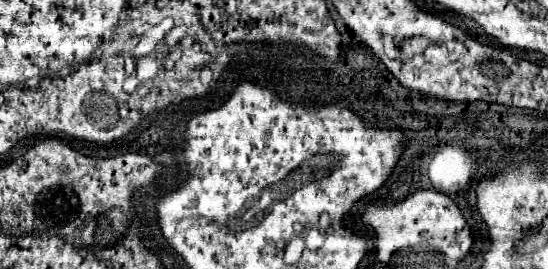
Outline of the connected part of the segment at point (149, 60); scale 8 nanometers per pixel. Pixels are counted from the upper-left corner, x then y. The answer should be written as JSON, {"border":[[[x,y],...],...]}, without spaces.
{"border":[[[141,57],[141,63],[136,63],[137,85],[144,83],[145,78],[155,78],[157,74],[157,61],[153,57]]]}

